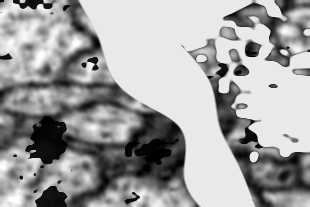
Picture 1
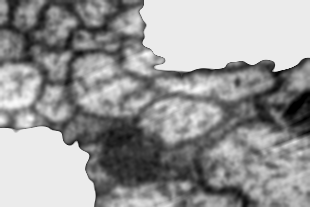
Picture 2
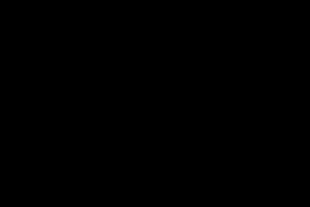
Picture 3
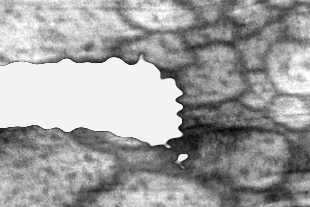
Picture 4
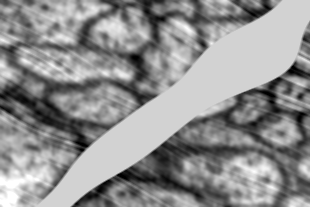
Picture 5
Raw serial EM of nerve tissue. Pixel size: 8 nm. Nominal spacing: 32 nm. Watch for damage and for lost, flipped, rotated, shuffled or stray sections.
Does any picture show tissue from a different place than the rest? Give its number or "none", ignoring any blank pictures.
none

